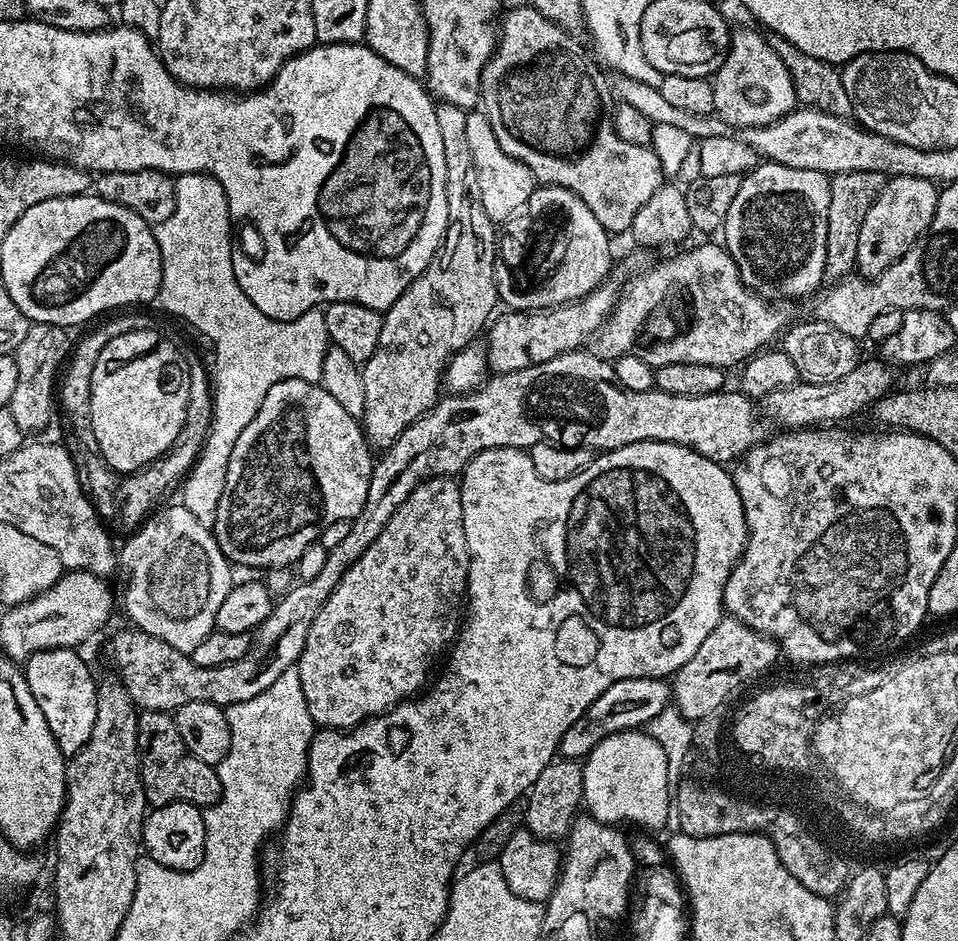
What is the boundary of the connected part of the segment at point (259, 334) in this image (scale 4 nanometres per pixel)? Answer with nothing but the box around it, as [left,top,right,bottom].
[154,171,330,528]

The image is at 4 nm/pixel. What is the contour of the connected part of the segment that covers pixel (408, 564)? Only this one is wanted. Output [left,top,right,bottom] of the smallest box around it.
[298,476,468,730]

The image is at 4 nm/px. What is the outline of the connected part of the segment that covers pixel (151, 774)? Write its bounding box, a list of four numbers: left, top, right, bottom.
[136,711,222,808]

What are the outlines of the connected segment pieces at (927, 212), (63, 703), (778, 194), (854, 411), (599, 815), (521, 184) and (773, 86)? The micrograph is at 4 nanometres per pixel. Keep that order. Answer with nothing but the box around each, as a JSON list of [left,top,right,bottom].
[[856,176,940,278],[23,648,98,758],[722,162,831,302],[762,358,893,430],[582,729,672,828],[462,110,538,222],[711,28,798,130]]

